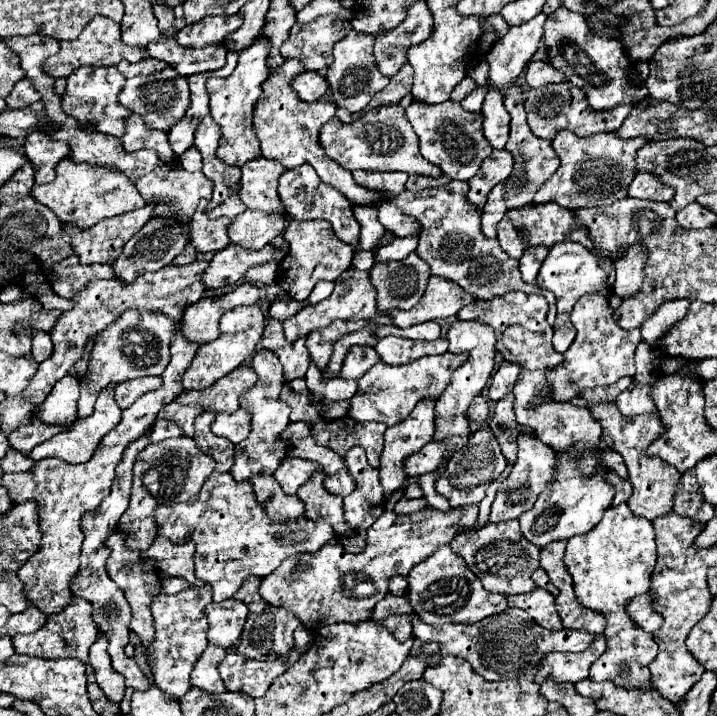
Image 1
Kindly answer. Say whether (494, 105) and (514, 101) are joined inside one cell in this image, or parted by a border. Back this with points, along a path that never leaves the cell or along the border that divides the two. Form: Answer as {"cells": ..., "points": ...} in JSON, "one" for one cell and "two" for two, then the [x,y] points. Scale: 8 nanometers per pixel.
{"cells":"two","points":[[504,92],[504,106],[506,107],[506,110],[508,111],[508,114],[511,118],[509,125],[509,138],[507,144],[505,145],[505,149]]}

